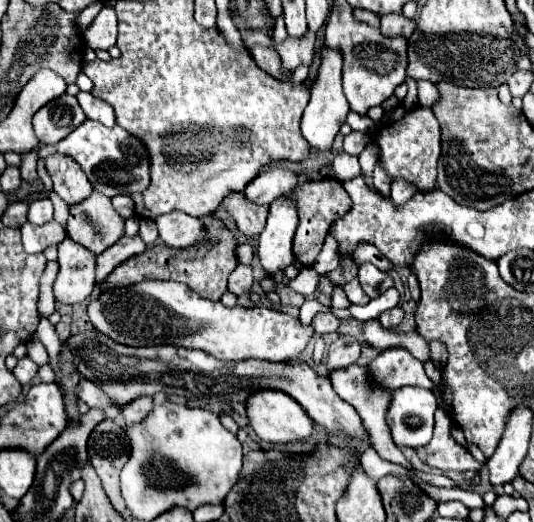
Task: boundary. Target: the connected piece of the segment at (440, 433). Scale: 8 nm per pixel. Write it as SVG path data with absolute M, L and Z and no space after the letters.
M436 411L434 437L426 447L418 447L418 457L440 471L480 471L482 465L450 437L450 417L444 411Z

